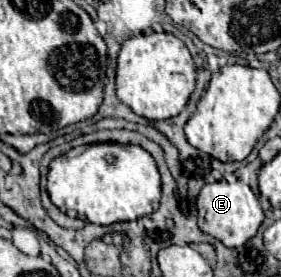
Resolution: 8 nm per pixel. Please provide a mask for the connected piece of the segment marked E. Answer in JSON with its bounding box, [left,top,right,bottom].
[196,179,264,248]

